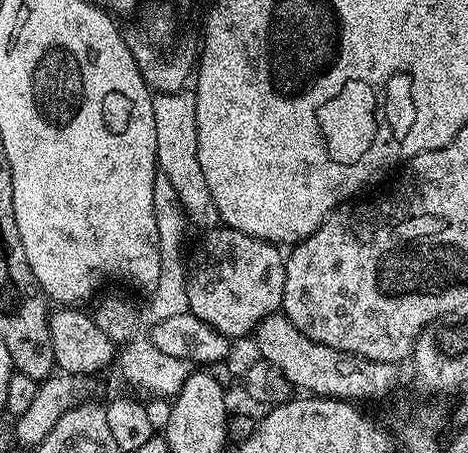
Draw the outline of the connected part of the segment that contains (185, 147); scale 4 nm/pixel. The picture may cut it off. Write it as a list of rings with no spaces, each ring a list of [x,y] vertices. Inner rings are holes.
[[[189,89],[181,90],[178,93],[156,93],[153,96],[152,110],[155,111],[155,119],[152,125],[156,128],[156,157],[158,170],[167,175],[179,199],[184,205],[186,220],[193,226],[203,227],[202,229],[216,228],[220,222],[218,208],[211,198],[211,191],[207,188],[207,181],[203,179],[203,171],[198,159],[198,127],[195,124],[195,103],[196,94]]]

